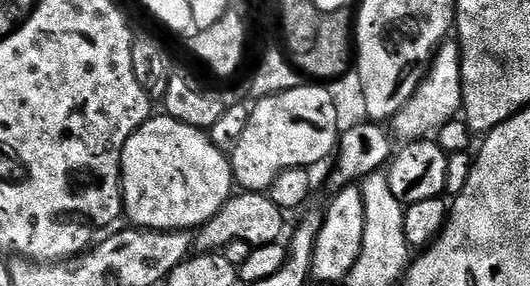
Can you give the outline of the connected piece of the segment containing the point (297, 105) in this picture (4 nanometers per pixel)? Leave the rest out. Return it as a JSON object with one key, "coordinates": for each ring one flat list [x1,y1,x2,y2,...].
{"coordinates":[[303,83,291,91,262,97,249,111,239,143,231,150,235,181,250,193,268,191,285,169,314,167,338,147,337,105,321,85]]}

